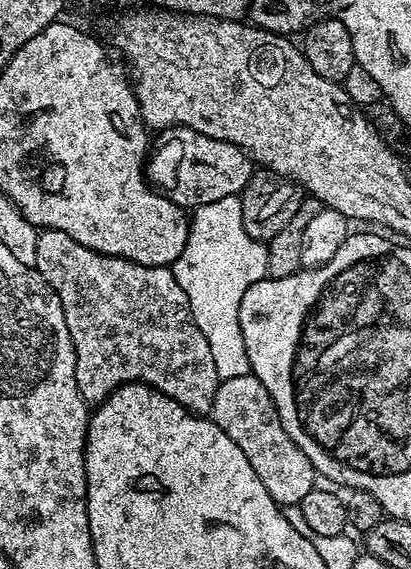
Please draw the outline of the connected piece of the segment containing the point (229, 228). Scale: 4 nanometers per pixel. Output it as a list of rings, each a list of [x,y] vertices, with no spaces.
[[[239,196],[217,198],[217,202],[209,202],[190,213],[185,250],[181,250],[175,263],[170,265],[170,270],[177,278],[177,286],[185,290],[185,298],[189,298],[189,310],[193,314],[193,322],[197,322],[197,330],[201,330],[201,334],[205,334],[205,342],[209,342],[209,350],[213,353],[219,379],[228,380],[248,375],[251,367],[249,354],[245,354],[245,338],[241,334],[239,311],[241,298],[245,298],[245,290],[249,290],[249,286],[267,276],[267,246],[266,243],[249,238],[249,234],[245,234],[245,222],[241,222]]]

